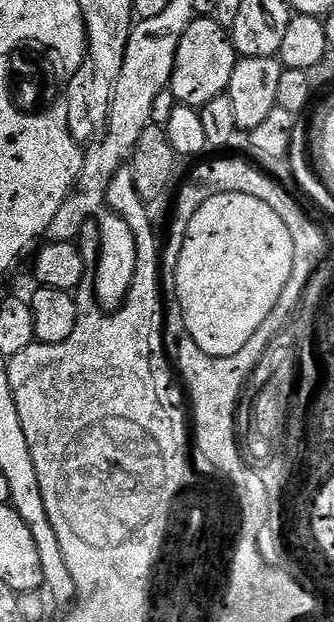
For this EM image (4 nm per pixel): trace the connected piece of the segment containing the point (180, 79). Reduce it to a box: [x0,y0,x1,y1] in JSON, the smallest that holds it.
[169,17,236,108]

